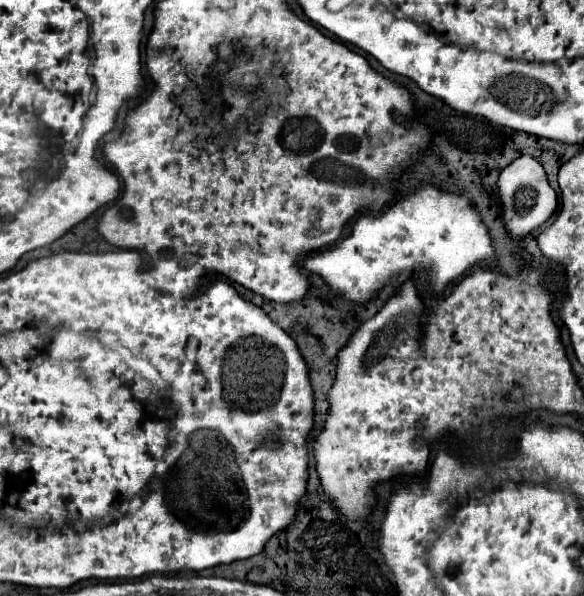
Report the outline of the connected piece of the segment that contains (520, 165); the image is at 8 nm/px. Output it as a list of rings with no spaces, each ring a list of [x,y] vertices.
[[[530,154],[516,158],[512,164],[508,164],[502,170],[502,174],[498,178],[498,190],[500,190],[502,204],[504,204],[506,228],[512,238],[526,236],[530,230],[544,224],[552,216],[552,212],[556,210],[556,192],[548,184],[542,164]]]

